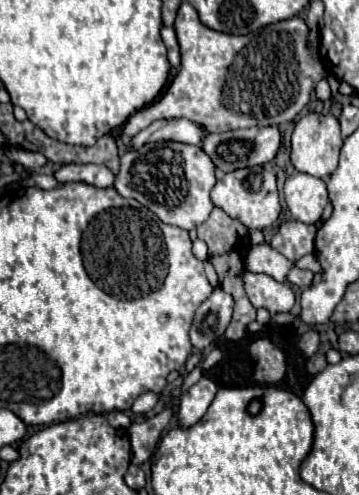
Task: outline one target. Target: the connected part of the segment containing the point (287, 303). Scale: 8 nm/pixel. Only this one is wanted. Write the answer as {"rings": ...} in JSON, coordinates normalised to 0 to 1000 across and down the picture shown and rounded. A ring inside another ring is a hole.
{"rings":[[[677,554],[682,590],[710,622],[738,622],[755,634],[805,630],[822,618],[822,594],[805,574],[772,570],[744,554]]]}

